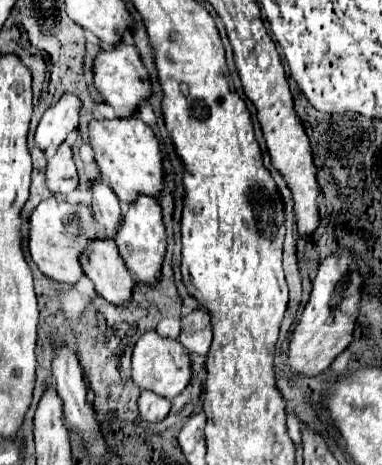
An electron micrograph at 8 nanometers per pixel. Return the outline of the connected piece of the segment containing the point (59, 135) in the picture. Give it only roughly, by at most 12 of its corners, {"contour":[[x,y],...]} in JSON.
{"contour":[[65,94],[39,120],[35,146],[57,148],[77,128],[81,102]]}

